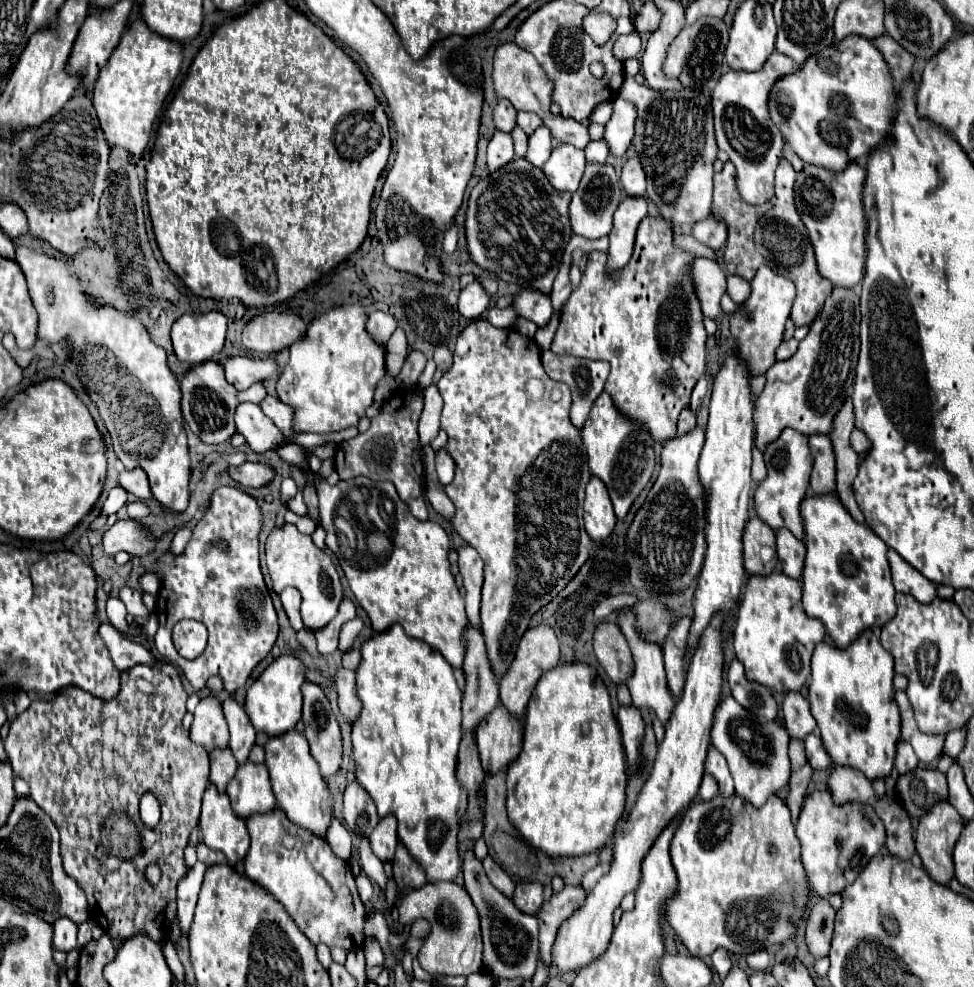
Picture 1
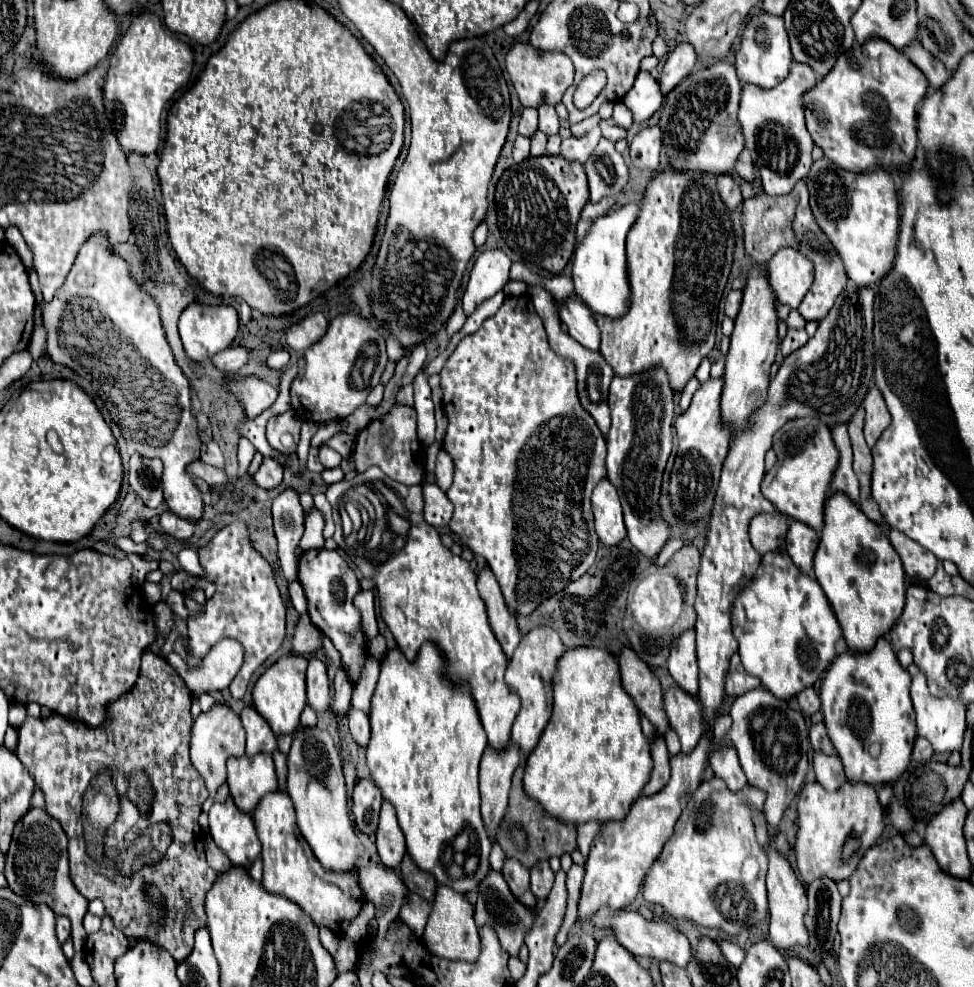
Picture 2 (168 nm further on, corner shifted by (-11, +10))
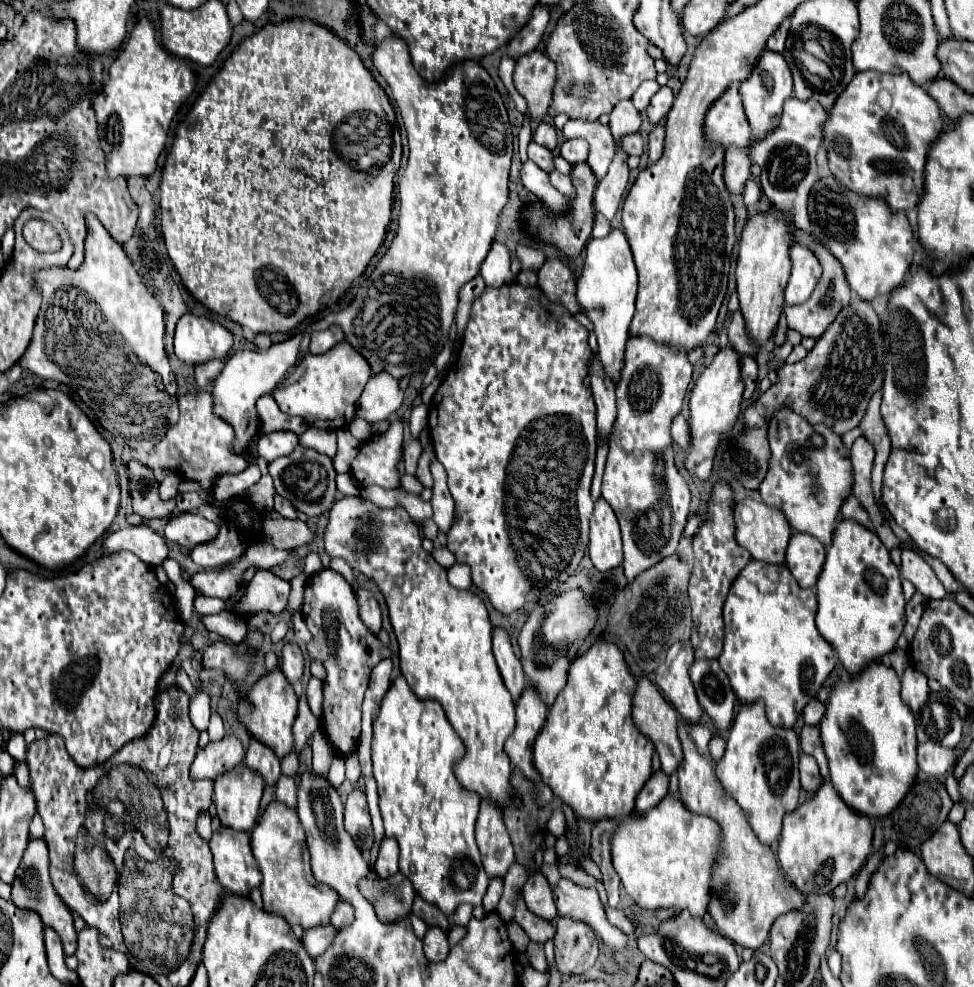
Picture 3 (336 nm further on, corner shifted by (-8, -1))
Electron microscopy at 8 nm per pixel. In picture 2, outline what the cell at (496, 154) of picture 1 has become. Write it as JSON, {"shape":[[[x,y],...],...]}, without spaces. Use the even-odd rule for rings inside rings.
{"shape":[[[519,135],[517,141],[515,141],[515,147],[513,147],[513,159],[515,159],[517,163],[529,159],[529,149],[531,149],[531,141],[529,141],[527,137]]]}

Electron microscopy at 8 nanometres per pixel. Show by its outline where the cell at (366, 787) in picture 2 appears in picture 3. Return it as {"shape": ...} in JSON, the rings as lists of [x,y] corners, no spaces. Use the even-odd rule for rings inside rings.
{"shape":[[[354,788],[348,794],[346,800],[346,830],[356,842],[356,846],[368,856],[370,848],[374,846],[374,830],[372,830],[372,820],[370,820],[370,810],[366,802],[366,794],[360,788]]]}

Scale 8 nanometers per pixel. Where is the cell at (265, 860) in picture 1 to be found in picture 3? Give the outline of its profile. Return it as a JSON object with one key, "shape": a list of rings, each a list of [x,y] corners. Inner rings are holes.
{"shape":[[[272,800],[266,806],[256,828],[252,830],[252,852],[262,872],[260,892],[266,910],[282,914],[292,926],[298,924],[304,930],[330,924],[340,896],[314,878],[310,870],[310,854],[306,848],[304,830],[300,828],[294,808],[288,808],[278,800]]]}

